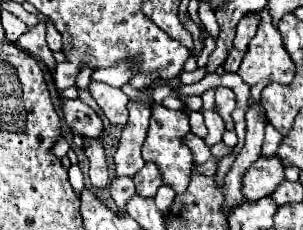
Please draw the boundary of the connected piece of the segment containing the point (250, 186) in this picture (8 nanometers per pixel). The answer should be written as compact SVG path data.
M260 157L244 175L242 191L248 201L258 201L276 191L276 185L284 181L284 165L280 157Z

